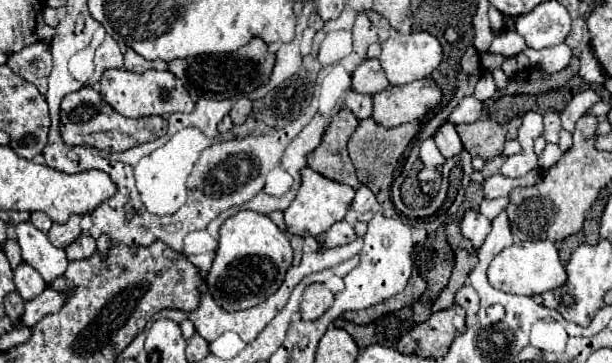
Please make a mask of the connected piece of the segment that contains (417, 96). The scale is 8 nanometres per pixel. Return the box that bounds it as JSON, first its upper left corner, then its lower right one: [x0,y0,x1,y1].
[373,79,441,127]

